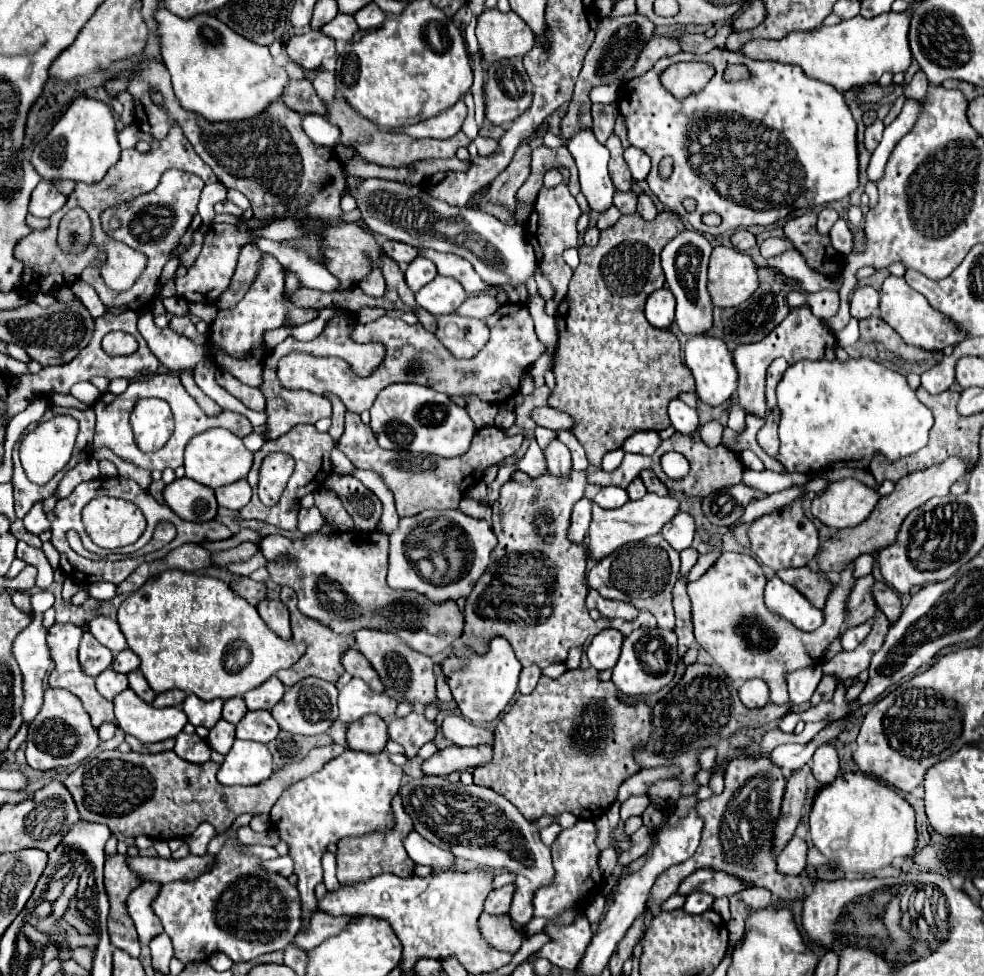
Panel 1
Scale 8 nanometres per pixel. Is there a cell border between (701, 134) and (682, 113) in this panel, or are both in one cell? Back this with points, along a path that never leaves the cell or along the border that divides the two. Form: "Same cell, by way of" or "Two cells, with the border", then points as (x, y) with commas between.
Same cell, by way of (691, 121)

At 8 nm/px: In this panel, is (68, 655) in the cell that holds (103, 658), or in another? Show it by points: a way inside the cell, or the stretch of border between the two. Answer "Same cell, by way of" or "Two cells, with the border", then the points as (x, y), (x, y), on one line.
Two cells, with the border (85, 632), (83, 634), (82, 640), (79, 642), (79, 664), (82, 668), (82, 671), (86, 675), (95, 678)

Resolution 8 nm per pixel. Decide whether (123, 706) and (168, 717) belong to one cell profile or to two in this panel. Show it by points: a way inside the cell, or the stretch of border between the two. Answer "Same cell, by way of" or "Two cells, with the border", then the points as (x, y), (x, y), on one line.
Same cell, by way of (148, 717)

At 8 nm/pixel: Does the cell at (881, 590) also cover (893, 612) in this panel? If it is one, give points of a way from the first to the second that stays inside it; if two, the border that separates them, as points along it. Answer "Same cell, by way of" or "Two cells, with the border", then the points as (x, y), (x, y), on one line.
Same cell, by way of (881, 603)

